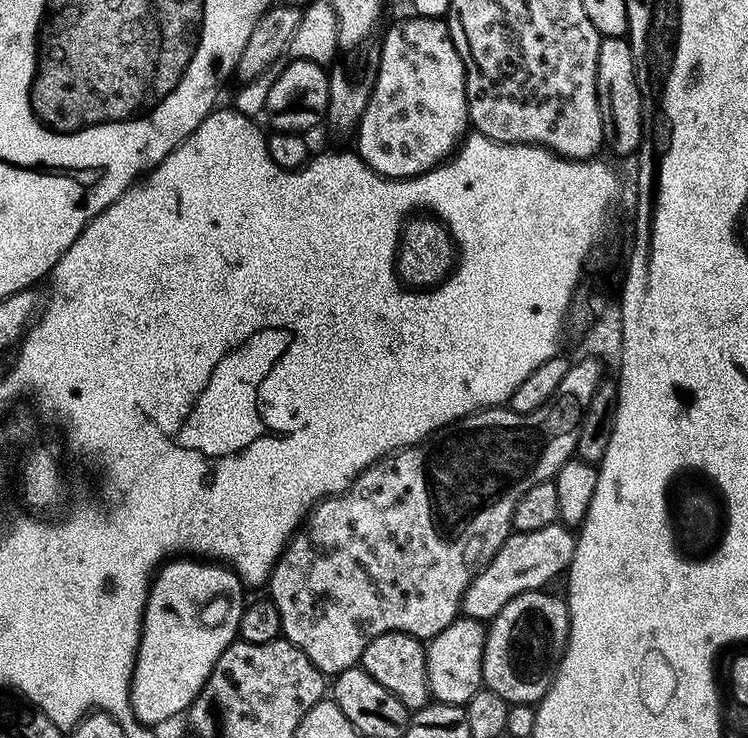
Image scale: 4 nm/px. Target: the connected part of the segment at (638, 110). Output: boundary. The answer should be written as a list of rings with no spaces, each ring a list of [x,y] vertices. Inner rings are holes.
[[[624,38],[601,39],[598,46],[598,78],[596,88],[600,92],[600,103],[612,111],[612,120],[604,125],[605,141],[620,156],[635,153],[641,147],[640,139],[646,136],[646,105],[640,95],[640,84],[636,81],[636,62],[632,58],[632,45]]]

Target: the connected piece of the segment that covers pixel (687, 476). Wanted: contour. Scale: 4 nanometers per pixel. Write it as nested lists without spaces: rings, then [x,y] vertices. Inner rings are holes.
[[[680,464],[664,483],[664,524],[668,524],[668,540],[672,540],[672,552],[684,560],[684,564],[708,564],[720,556],[719,548],[728,544],[727,519],[722,518],[722,505],[728,500],[728,492],[720,488],[720,480],[700,468],[700,464]]]

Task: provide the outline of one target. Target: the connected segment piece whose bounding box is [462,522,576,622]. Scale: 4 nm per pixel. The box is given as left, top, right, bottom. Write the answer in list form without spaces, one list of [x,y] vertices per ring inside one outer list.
[[[559,522],[542,526],[533,532],[513,531],[508,540],[496,551],[496,557],[478,573],[464,591],[462,612],[469,620],[490,622],[506,602],[524,592],[534,592],[548,586],[556,575],[567,573],[572,565],[576,536],[571,527]]]

